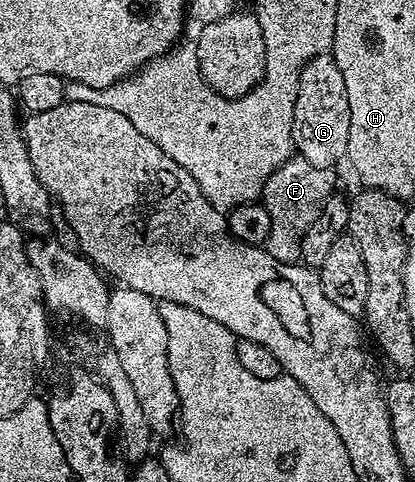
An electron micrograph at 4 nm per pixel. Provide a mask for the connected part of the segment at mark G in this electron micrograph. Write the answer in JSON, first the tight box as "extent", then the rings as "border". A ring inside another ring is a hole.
{"extent":[291,56,349,170],"border":[[[334,56],[311,58],[298,79],[297,100],[293,107],[291,142],[298,156],[319,169],[332,170],[346,158],[349,139],[348,93],[345,79]]]}

